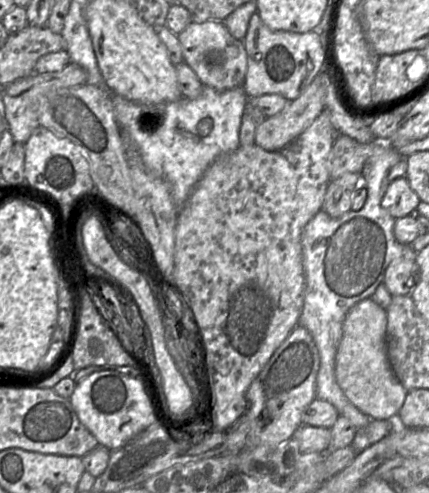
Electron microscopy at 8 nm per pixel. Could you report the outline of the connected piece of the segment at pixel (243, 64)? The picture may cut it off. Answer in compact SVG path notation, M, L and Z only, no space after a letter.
M223 21L191 22L177 35L184 62L195 72L204 86L217 91L243 86L248 68L247 53L242 40L234 38Z

